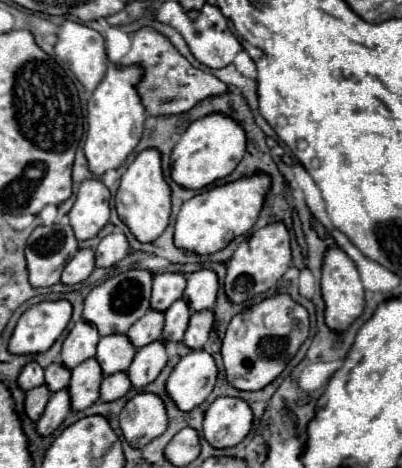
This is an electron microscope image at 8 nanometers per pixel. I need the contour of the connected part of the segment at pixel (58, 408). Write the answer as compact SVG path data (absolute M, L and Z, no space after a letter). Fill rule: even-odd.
M62 389L62 391L58 391L58 393L54 393L54 395L50 397L44 413L40 415L40 419L38 419L38 423L36 423L36 425L38 425L38 427L36 427L36 433L38 433L40 437L50 435L50 433L64 421L64 417L66 417L68 413L70 413L70 397L68 397L68 391Z

